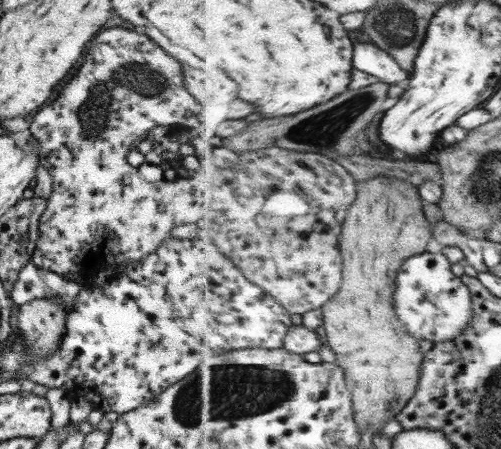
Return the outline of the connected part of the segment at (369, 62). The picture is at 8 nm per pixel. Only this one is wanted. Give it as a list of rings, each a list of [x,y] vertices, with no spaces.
[[[373,42],[353,45],[353,57],[353,65],[357,69],[374,75],[391,86],[401,83],[403,79],[409,79],[409,72]]]

